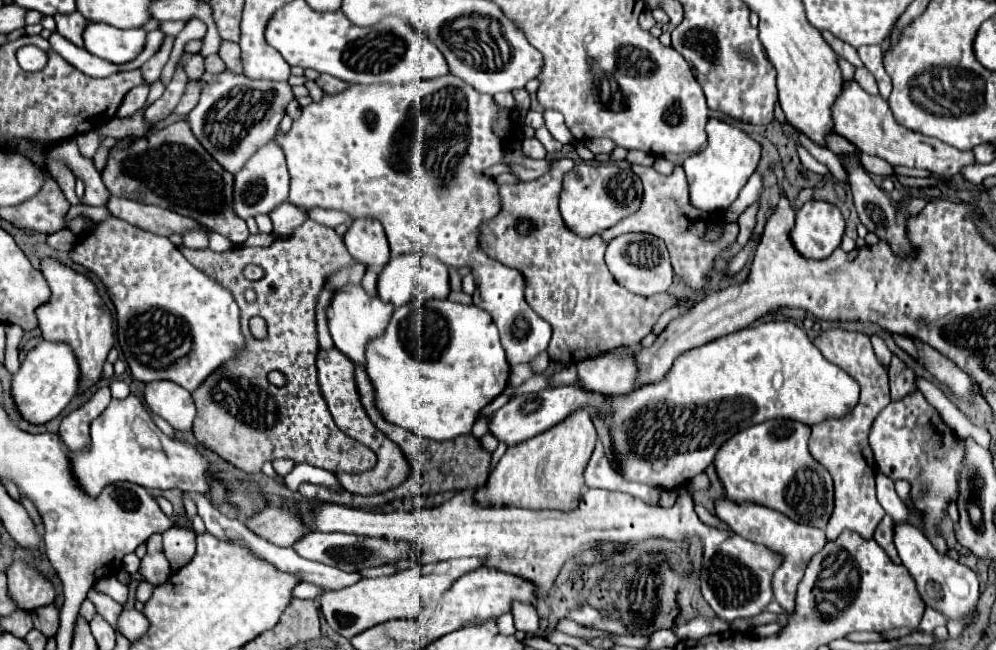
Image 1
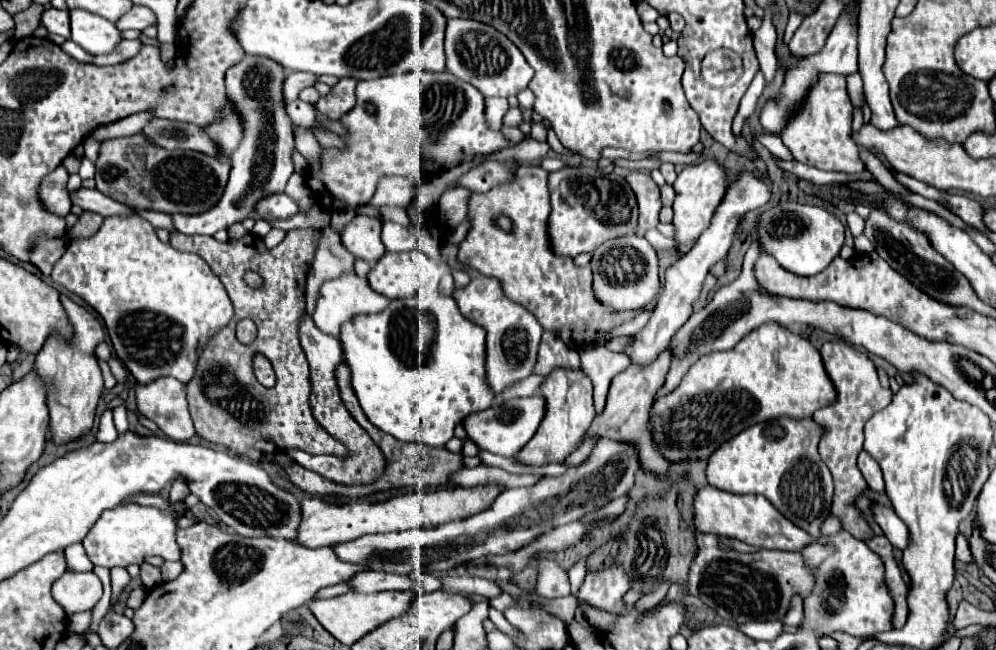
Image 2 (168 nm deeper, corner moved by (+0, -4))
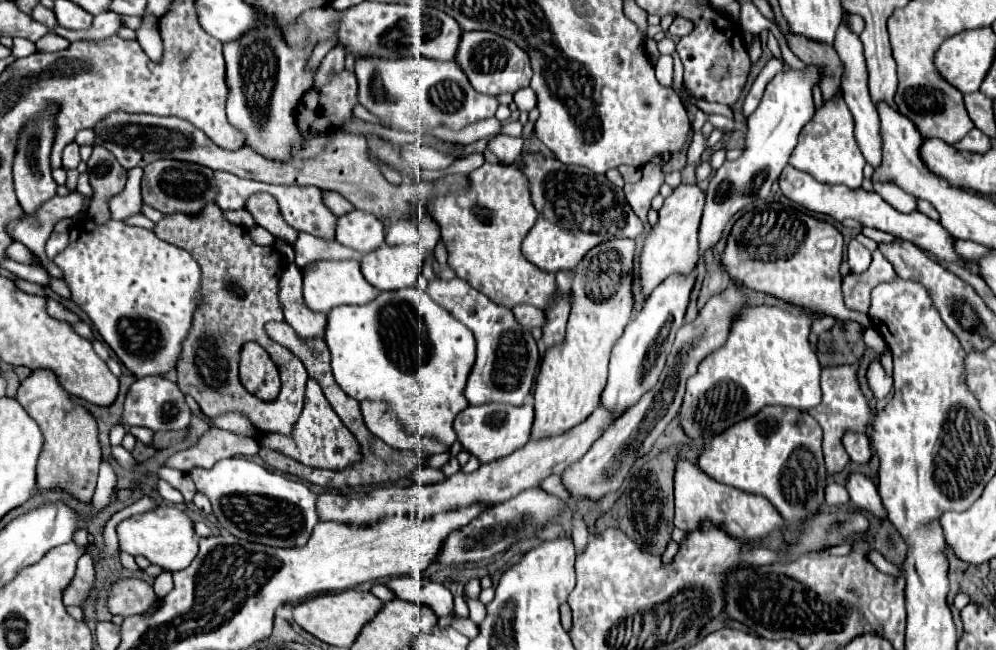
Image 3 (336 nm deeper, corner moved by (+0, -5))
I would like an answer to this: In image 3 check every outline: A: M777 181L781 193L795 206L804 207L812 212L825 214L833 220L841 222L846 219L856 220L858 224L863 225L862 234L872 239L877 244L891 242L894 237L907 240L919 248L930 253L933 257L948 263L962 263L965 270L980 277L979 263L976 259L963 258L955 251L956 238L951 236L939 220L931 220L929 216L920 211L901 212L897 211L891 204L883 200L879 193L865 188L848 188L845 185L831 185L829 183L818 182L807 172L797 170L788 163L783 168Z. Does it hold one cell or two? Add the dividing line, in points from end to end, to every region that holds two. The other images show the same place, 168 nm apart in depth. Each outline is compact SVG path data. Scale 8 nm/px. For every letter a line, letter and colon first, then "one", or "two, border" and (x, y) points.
A: two, border (864, 227), (870, 226), (880, 229), (888, 232), (893, 237)

